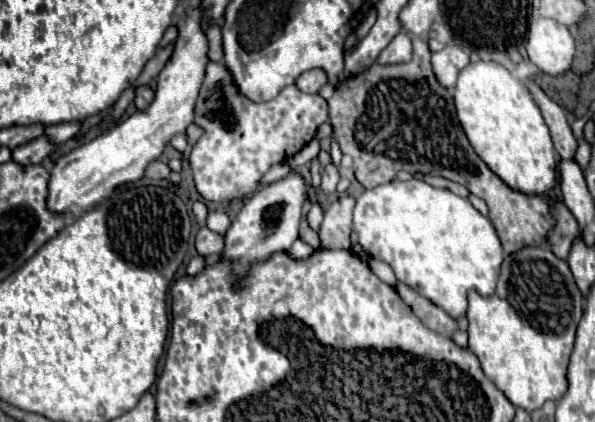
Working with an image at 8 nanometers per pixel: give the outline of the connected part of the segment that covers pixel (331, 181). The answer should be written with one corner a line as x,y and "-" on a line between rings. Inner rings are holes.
329,163
325,167
325,171
323,171
323,177
321,177
321,189
323,189
323,193
333,193
335,187
337,187
337,183
339,183
339,169
333,163

